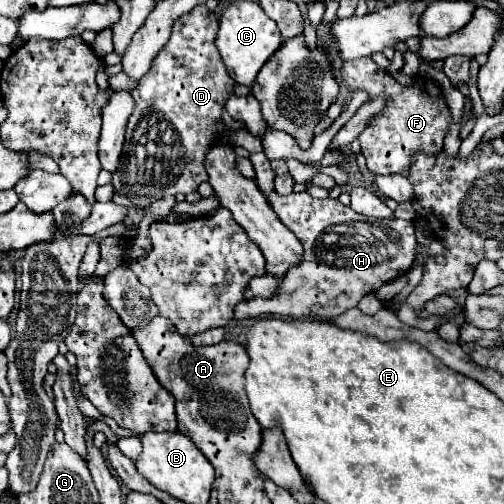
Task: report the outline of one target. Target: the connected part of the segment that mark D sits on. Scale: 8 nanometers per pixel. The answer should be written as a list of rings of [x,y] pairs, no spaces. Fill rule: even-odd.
[[[206,4],[178,18],[172,26],[168,44],[158,52],[146,76],[142,76],[130,92],[136,106],[126,124],[124,152],[112,176],[112,186],[118,194],[128,194],[140,208],[146,208],[162,194],[176,194],[176,184],[180,184],[180,192],[184,194],[196,192],[198,186],[208,180],[204,156],[222,132],[248,152],[264,150],[260,138],[252,136],[248,130],[228,130],[222,122],[222,108],[226,98],[234,92],[234,80],[228,76],[214,46],[216,32],[218,18]],[[166,140],[172,142],[166,144]]]

